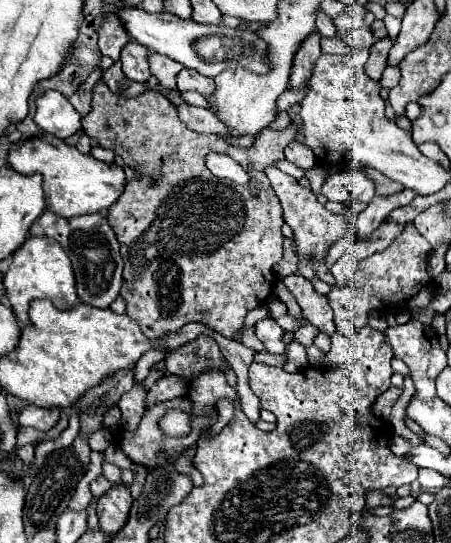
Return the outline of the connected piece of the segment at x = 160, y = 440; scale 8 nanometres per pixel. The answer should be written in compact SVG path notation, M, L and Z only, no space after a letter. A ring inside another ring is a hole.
M186 396L186 398L176 398L176 400L162 402L162 404L158 404L158 406L148 408L148 410L144 412L144 416L142 416L142 422L140 422L138 430L136 430L136 432L126 432L126 430L122 430L122 432L116 436L116 444L124 450L124 454L126 454L134 464L140 464L140 466L146 466L146 468L154 468L156 464L160 464L160 460L158 460L158 454L160 454L160 452L166 452L166 454L170 454L170 456L174 456L174 452L176 452L176 454L184 452L188 446L196 444L196 440L200 438L200 432L204 430L204 426L208 428L208 426L210 426L210 424L214 424L216 420L218 420L218 416L216 416L216 414L214 414L214 416L210 416L210 418L194 416L194 414L192 414L192 402L190 402L190 398L188 398L188 396ZM168 410L184 410L184 412L188 412L188 414L190 414L190 418L192 418L190 428L192 428L192 430L190 430L190 434L188 434L188 436L184 436L184 438L168 438L166 434L162 434L162 432L160 432L158 420L160 420Z

